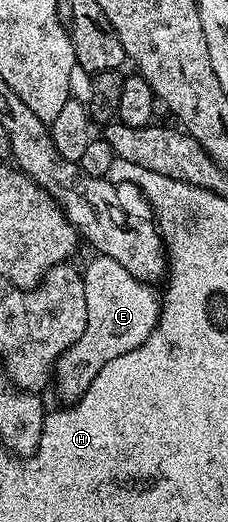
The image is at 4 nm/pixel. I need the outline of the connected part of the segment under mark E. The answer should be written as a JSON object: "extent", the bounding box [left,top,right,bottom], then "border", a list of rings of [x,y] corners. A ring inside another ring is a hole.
{"extent":[53,256,161,400],"border":[[[95,256],[87,267],[82,267],[81,273],[87,305],[85,332],[81,332],[81,340],[70,346],[53,367],[54,373],[59,373],[59,394],[71,398],[67,400],[78,400],[109,360],[145,344],[159,324],[161,309],[156,287],[129,276],[117,260]]]}

